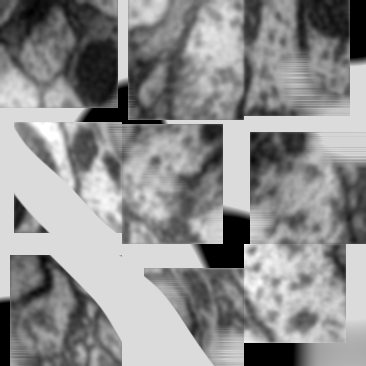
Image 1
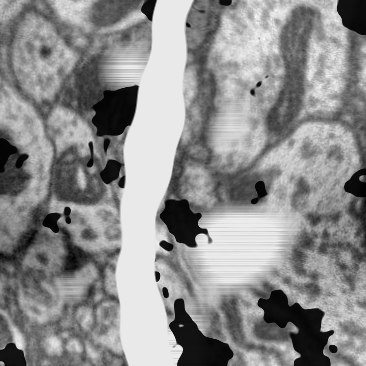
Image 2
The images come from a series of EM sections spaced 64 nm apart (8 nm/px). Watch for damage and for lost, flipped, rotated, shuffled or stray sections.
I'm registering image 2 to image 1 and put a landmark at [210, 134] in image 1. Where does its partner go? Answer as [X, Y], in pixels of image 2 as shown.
[267, 137]

